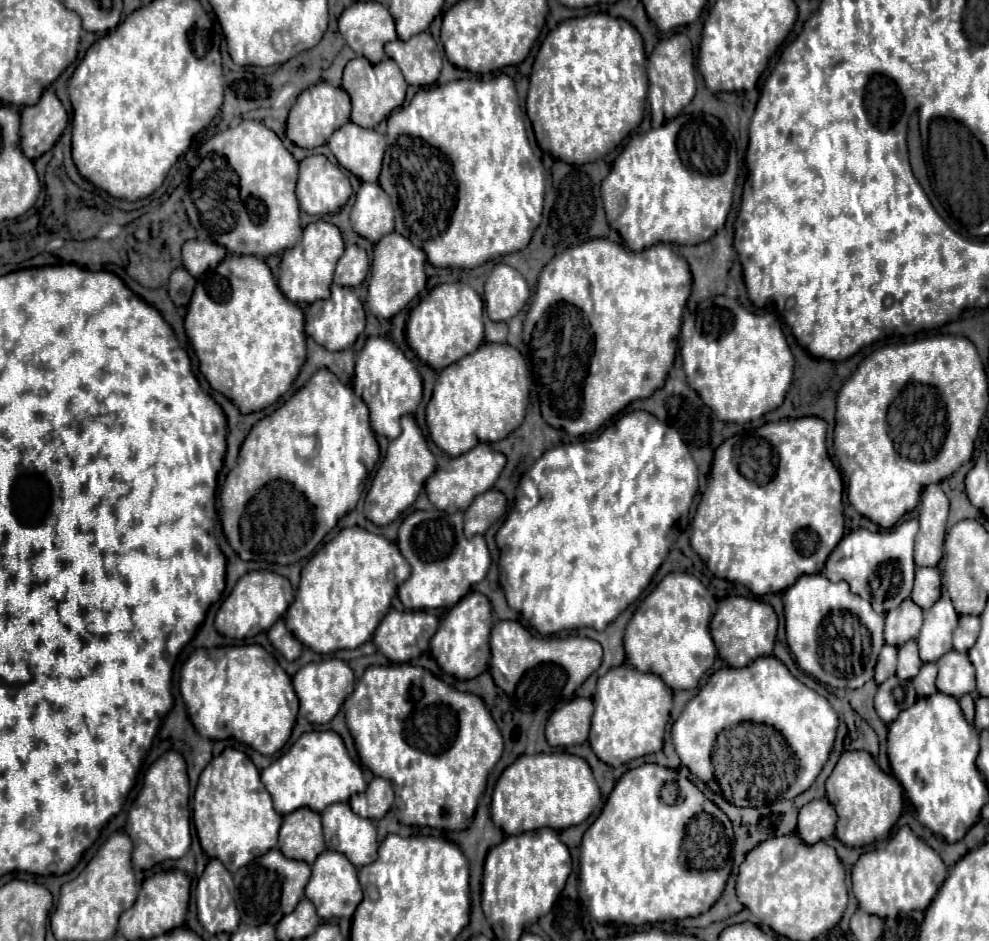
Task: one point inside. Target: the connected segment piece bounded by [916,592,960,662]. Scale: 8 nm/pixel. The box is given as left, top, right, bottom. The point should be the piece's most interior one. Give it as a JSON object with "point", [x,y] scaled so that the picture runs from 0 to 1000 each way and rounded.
{"point":[945,678]}

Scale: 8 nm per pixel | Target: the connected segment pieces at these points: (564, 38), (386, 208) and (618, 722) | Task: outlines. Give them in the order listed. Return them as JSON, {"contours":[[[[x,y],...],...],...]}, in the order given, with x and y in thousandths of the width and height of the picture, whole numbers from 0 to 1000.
{"contours":[[[[595,15],[566,23],[548,45],[536,79],[532,119],[550,162],[574,174],[593,174],[611,168],[649,130],[653,98],[653,57],[645,32],[631,19]]],[[[366,196],[360,204],[360,215],[356,219],[354,236],[360,249],[380,259],[384,251],[398,244],[398,223],[394,208],[384,200],[384,196]]],[[[637,706],[617,710],[605,721],[601,738],[601,761],[597,774],[597,793],[615,814],[627,814],[669,797],[673,767],[679,755],[679,733],[663,718],[643,714]]]]}

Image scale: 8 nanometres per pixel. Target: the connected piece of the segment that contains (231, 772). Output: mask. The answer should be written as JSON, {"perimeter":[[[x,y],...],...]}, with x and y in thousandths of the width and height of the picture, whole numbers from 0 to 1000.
{"perimeter":[[[237,795],[216,804],[204,820],[196,842],[196,876],[204,903],[220,912],[233,927],[267,910],[281,897],[285,867],[275,859],[275,848],[255,808]]]}

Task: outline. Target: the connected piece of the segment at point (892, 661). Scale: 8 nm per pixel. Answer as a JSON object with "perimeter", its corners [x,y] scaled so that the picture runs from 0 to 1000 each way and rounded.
{"perimeter":[[[894,684],[888,697],[888,706],[886,706],[886,725],[892,727],[900,718],[904,718],[904,714],[906,714],[906,689]]]}

